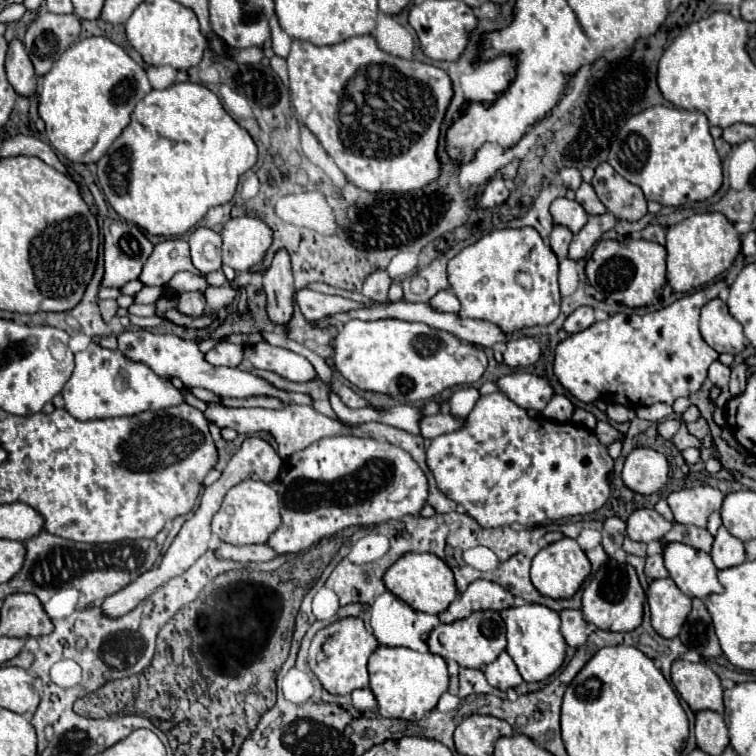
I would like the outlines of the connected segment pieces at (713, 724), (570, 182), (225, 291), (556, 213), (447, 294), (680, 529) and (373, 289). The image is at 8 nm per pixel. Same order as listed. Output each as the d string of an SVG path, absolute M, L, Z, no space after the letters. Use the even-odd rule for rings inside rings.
M716 711L696 713L694 733L696 733L698 747L706 751L708 755L720 755L730 745L728 727L724 723L724 717Z
M564 167L564 169L560 171L560 177L562 177L564 185L570 187L570 189L574 189L574 191L576 191L576 189L580 187L580 183L582 183L580 171L578 171L576 167Z
M222 285L222 287L208 287L204 291L204 297L206 297L206 303L212 311L220 311L224 307L228 307L234 297L236 297L236 289L230 287L230 285Z
M560 197L550 205L550 215L556 225L564 225L572 233L578 233L588 221L588 213L584 211L584 207L578 201L570 201L566 197Z
M450 289L438 291L438 295L434 295L434 299L430 299L428 303L430 303L430 307L434 307L434 311L442 311L442 313L458 313L460 311L460 303Z
M674 523L672 529L660 539L660 545L668 545L668 543L684 543L684 545L690 545L694 549L702 549L706 553L710 553L712 549L712 541L714 537L702 529L702 527L696 527L696 525L682 525L682 523Z
M386 269L382 271L374 271L366 277L364 281L364 289L362 289L362 295L374 299L376 303L386 303L388 301L388 289L392 285L392 279L388 275Z

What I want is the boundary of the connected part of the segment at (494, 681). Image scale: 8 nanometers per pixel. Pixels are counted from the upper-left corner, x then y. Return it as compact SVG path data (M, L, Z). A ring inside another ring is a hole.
M506 651L500 653L500 657L496 661L488 663L484 667L484 675L486 675L486 681L500 691L506 691L510 687L518 687L522 683L522 675L518 673L514 661L510 659L510 655Z

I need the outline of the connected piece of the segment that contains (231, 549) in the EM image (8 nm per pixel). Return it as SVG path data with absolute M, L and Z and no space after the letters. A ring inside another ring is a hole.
M224 543L220 549L216 549L216 555L220 559L232 559L240 563L248 561L270 561L276 557L276 551L270 545L230 545Z

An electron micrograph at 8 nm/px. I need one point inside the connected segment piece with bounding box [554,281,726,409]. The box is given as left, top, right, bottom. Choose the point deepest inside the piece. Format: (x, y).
(634, 360)

